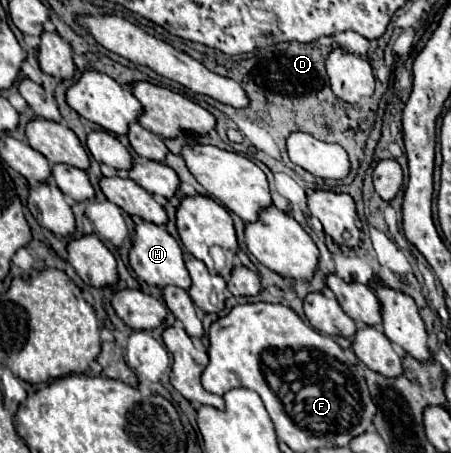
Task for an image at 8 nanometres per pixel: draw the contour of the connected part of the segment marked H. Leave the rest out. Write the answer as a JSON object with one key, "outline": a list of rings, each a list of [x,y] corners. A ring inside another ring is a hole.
{"outline":[[[142,220],[142,222],[136,224],[136,236],[134,236],[134,244],[130,248],[130,266],[136,272],[136,276],[150,286],[158,286],[158,288],[178,286],[178,288],[184,288],[184,290],[188,290],[192,286],[190,274],[184,266],[182,248],[166,232],[164,226],[156,226],[152,222]]]}

